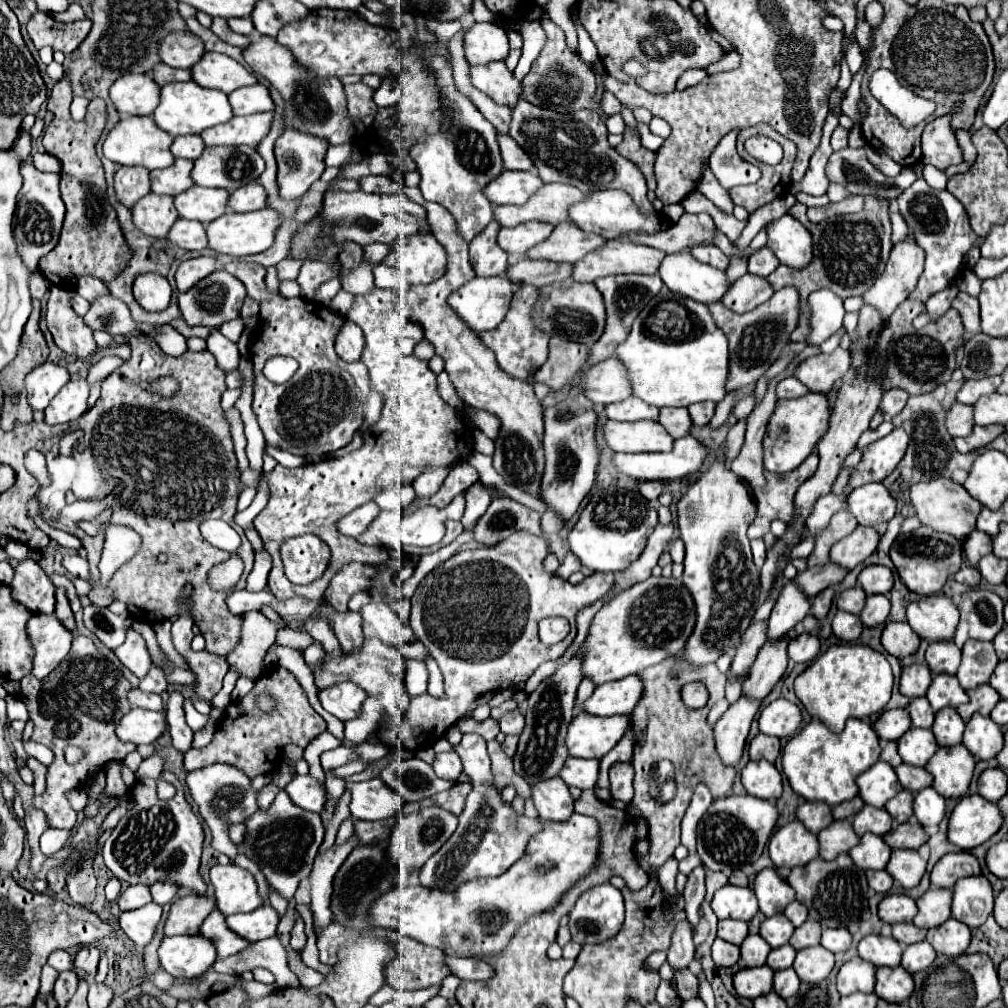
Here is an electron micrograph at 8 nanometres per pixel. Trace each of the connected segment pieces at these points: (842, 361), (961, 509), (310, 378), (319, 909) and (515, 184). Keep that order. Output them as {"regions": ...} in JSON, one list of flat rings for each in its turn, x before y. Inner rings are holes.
{"regions":[[[837,347,833,353,819,353,805,359,795,371,803,385,815,393,827,393,835,383,839,383,849,371,849,351]],[[935,477,927,483,913,483,909,489,909,499,915,509,915,515,919,517,921,525,931,527,939,533,949,533,957,539,963,539,975,529,975,519,981,511,981,503,973,499,963,485,947,479,947,477]],[[235,261,227,263,225,269,231,275,239,277,239,281,247,287,249,297,261,303,259,315,263,319,263,325,255,337,255,343,251,345,251,361,255,367,253,411,257,415,265,441,269,445,287,449,289,453,301,457,333,453,335,449,345,447,345,443,351,443,351,439,355,439,357,433,361,435,363,441,363,433,375,425,365,423,365,407,371,391,374,390,369,388,367,399,362,401,362,405,361,401,353,401,361,399,359,387,355,383,355,377,343,367,357,367,359,363,343,361,333,349,333,339,343,325,343,317,319,303,311,303,301,297,295,299,283,299,281,295,271,297,265,291,263,283,265,267,259,263],[275,355,293,357,299,363,297,373,283,385,275,385,263,375,265,361]],[[355,837,347,841,341,847,331,847,327,853,317,855,313,871,311,871,311,909,315,927,323,927,325,923,331,923,333,911,331,911,331,895,333,895,333,877,343,865,343,861,353,851]],[[503,169,497,179,487,183,483,193,493,205,505,205,505,203,521,205,541,185,543,185,543,181,539,179,539,175,535,171,525,173,525,171,505,171]]]}

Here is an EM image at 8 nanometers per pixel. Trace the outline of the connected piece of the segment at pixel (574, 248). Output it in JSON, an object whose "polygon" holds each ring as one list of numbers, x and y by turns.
{"polygon":[[559,223,553,233,539,245,531,247,525,257,527,259,545,259,555,263,575,263,593,251,595,247,603,245,605,239,601,235,591,235,573,227,573,223]]}

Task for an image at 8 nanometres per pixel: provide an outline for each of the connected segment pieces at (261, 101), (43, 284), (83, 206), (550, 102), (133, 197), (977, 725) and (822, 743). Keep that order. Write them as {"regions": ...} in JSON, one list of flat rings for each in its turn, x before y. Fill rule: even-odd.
{"regions":[[[257,83,251,87,241,87,229,93,229,103,233,107,233,115,251,115,261,111,273,111,273,101,265,85]],[[33,275,29,287,31,287,31,297,33,297,33,299,41,299,41,297,45,295,45,291,49,289,47,281,45,281,41,275]],[[61,79,55,83,51,97,47,101,47,109,53,111,55,117,45,127,43,147,49,155,61,161,61,199,67,207,67,215,65,215,65,223,57,247,49,251,45,257,41,257,39,261,41,273,57,287,61,287,61,281,65,283,75,281,81,275,95,275,107,283,131,259,131,251,119,229,115,209,105,199,107,185,105,185,103,165,95,153,95,143,103,133,105,119,107,119,105,101,93,99,89,103,85,119,79,123,71,119,69,105,71,105,71,87,67,79]],[[543,19,543,29,547,33,547,41,545,47,541,49,539,57,533,61,531,71,527,73,527,77,523,79,523,91,521,91,521,99,529,101,535,107,541,109,551,109,557,113,571,113,571,111,579,111,579,109,593,109,599,115,603,115,601,105,593,105,593,93,597,89,597,79,595,73,591,69,589,63,585,63,565,41,565,33,563,31,551,31,551,21],[559,57,571,57,571,63,567,61,561,69,559,65]],[[119,167,115,171,115,197,125,207,133,207,149,189,149,171,143,167]],[[975,713,965,729,963,745,977,757,977,759,991,759,1003,749,1003,731,995,725,989,717]],[[849,719,841,733,829,731,821,721,811,721,783,747,783,771,797,795,835,807,857,795,857,775,869,769,879,759,879,753,879,737,861,719]]]}

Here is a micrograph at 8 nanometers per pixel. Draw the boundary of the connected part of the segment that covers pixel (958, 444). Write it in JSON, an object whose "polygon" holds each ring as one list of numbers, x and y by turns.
{"polygon":[[975,425,969,437,963,437,963,439,957,437,957,439,953,439,953,443,955,443,955,449,959,453,969,453,969,451,975,451,979,447,985,447,987,443,991,443,1001,433,1003,433,1001,425,985,425,985,427]]}

